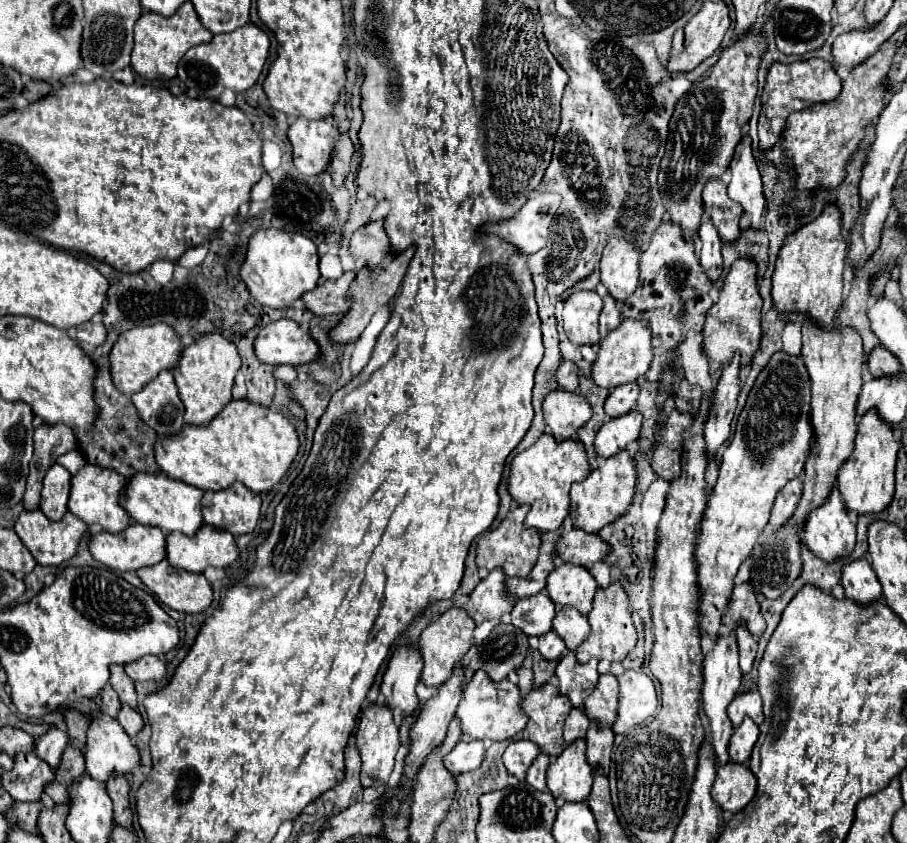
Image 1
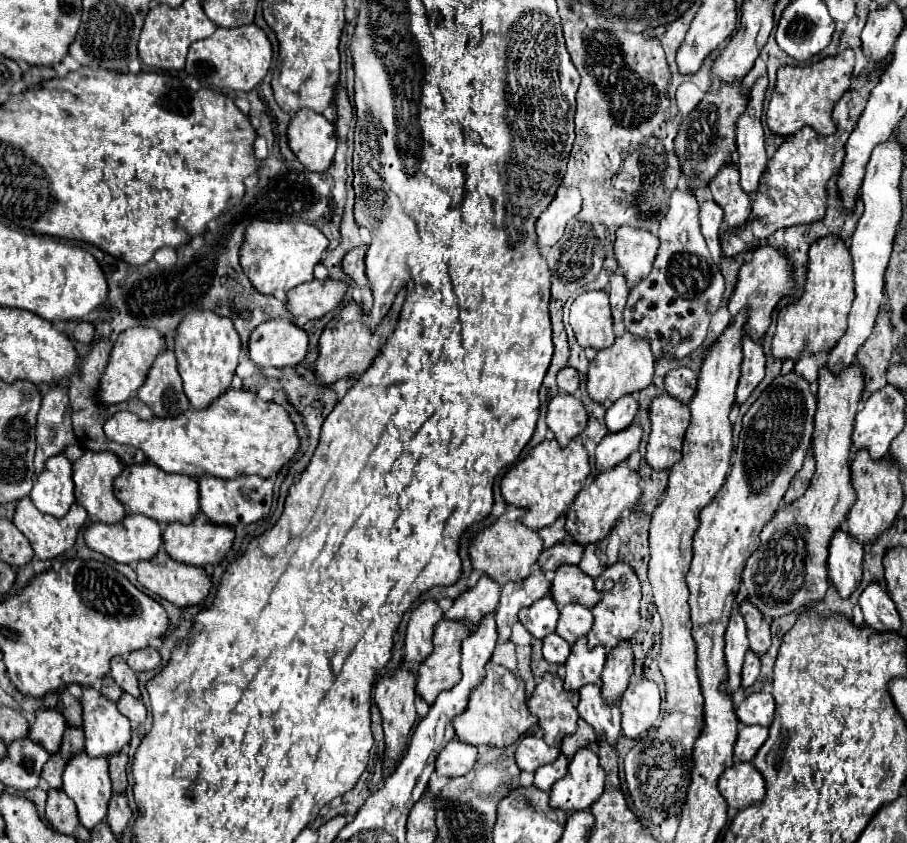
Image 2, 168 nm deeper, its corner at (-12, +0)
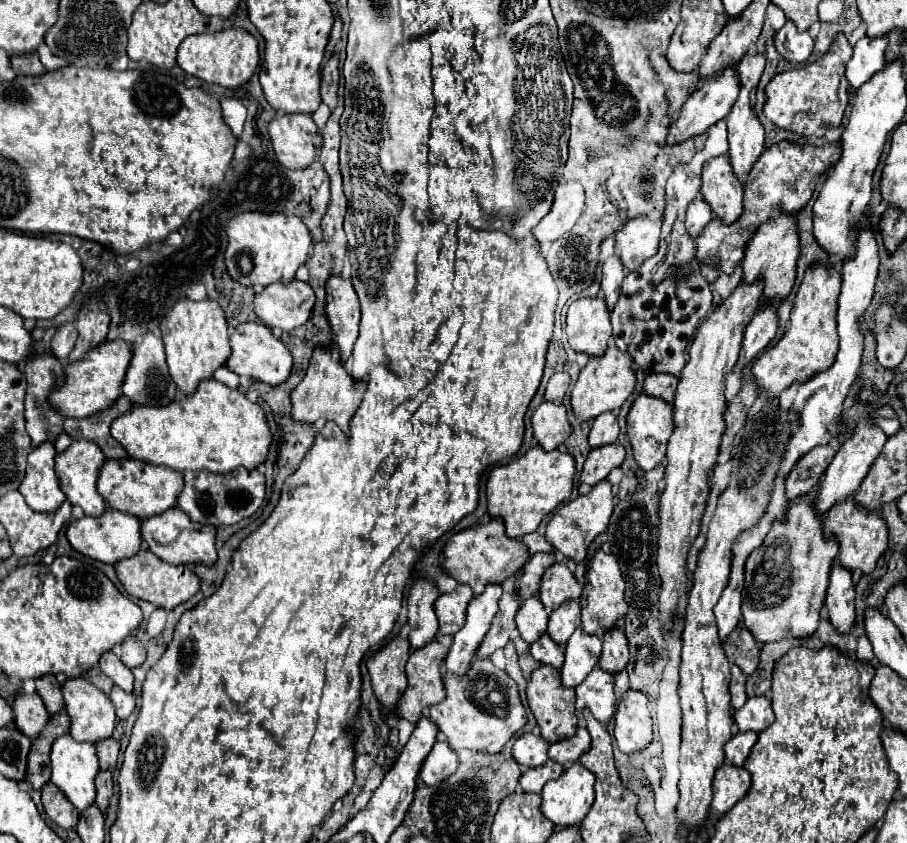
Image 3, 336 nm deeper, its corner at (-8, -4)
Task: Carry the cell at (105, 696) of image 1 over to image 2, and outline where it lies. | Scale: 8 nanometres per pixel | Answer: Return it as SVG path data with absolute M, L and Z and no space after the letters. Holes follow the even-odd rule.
M107 675L107 679L103 679L101 681L103 683L103 687L101 687L101 693L109 699L109 701L113 701L113 703L117 703L117 699L123 695L123 689L113 681L113 677L111 675Z

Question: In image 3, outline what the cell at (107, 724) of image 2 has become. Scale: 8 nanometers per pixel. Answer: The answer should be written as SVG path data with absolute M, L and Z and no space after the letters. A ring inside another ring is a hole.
M67 679L61 685L65 709L71 717L69 735L77 741L95 743L113 735L117 717L111 699L89 679Z

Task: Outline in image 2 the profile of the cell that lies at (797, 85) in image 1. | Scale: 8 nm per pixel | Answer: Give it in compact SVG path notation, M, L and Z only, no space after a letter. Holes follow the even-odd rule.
M843 51L837 55L823 57L817 63L805 67L781 67L777 71L777 85L773 89L769 109L767 109L767 125L771 133L787 137L809 125L821 135L835 133L835 123L831 119L835 103L843 97L843 93L851 87L851 73L855 65L853 51Z

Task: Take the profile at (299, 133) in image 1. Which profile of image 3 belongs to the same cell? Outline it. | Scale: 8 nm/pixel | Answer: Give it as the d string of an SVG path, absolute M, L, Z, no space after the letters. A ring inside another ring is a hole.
M277 115L269 123L269 137L277 161L287 169L305 169L313 163L313 135L317 125L311 115Z

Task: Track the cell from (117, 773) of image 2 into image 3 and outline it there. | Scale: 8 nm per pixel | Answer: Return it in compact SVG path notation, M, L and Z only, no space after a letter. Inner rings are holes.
M115 737L103 739L101 743L95 743L97 755L99 755L99 767L105 769L115 769L117 757L119 757L119 741Z

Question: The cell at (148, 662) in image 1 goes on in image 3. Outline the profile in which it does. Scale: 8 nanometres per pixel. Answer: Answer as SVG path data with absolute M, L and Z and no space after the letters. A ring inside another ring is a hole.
M129 637L121 643L121 661L133 669L139 667L145 661L145 649L141 647L141 643L135 637Z

